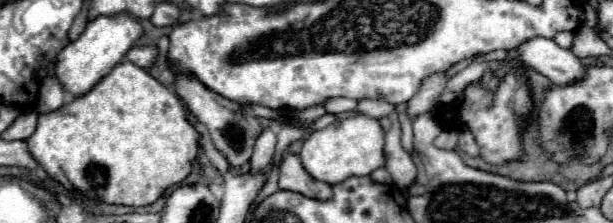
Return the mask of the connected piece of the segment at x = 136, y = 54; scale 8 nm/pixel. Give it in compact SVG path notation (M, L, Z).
M143 45L143 47L131 47L127 53L127 59L143 69L151 69L159 57L159 51L155 45Z

